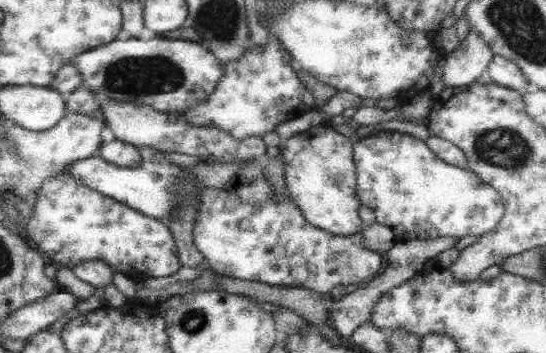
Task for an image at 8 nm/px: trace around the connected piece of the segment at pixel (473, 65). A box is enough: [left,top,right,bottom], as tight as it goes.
[442,30,496,90]

